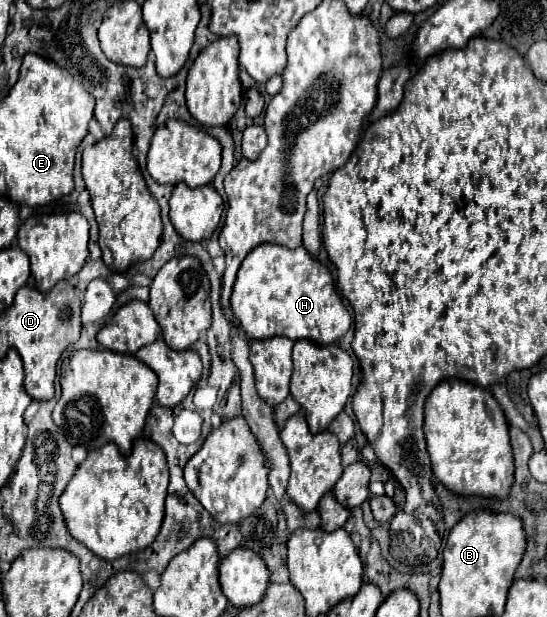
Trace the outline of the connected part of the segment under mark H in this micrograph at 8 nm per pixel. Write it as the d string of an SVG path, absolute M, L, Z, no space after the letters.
M259 244L243 260L231 292L231 310L247 338L263 340L285 336L289 340L313 340L335 344L349 328L351 316L335 292L329 270L303 246L297 250L277 244Z

